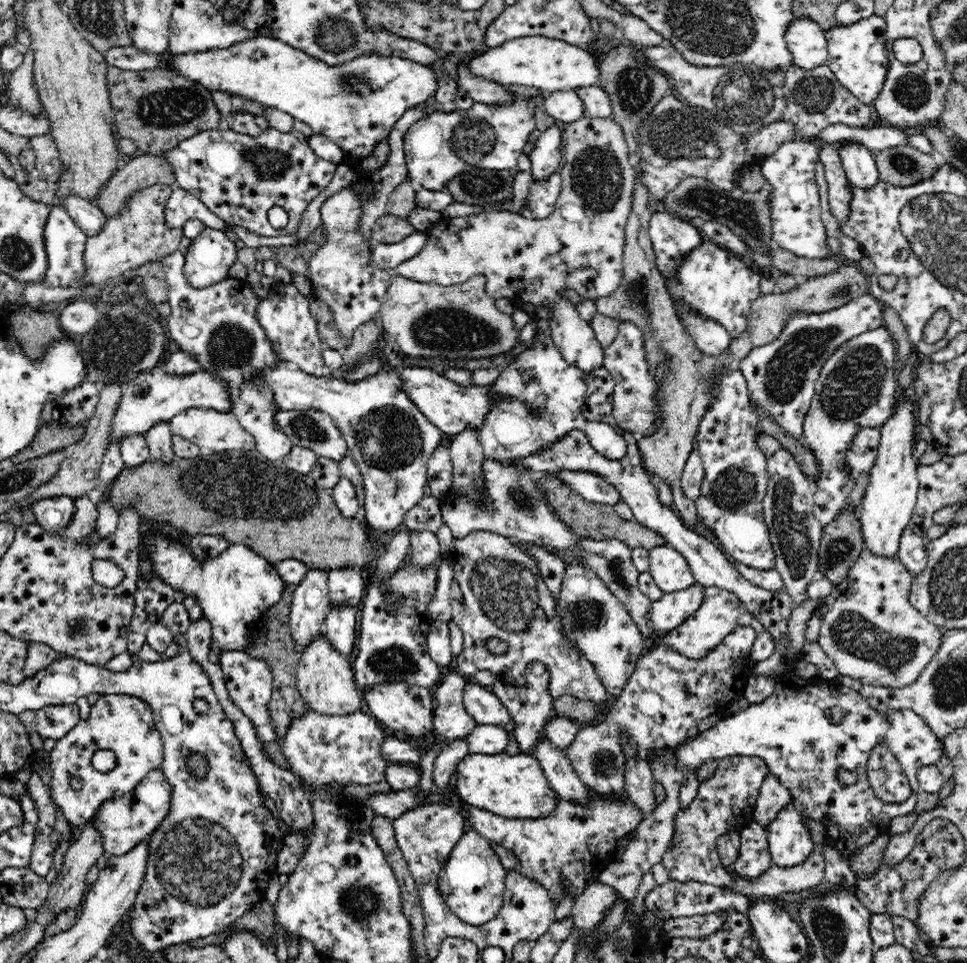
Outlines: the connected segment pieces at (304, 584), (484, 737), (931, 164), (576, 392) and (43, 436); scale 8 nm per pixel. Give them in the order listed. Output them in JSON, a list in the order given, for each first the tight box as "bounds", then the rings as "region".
[{"bounds":[289,568,330,652],"region":[[[312,568],[309,571],[304,576],[304,580],[294,586],[289,614],[289,627],[298,652],[301,652],[306,645],[309,645],[312,639],[317,639],[317,636],[324,632],[324,622],[327,612],[330,610],[330,600],[328,600],[328,573],[324,570]]]},{"bounds":[467,724,510,755],"region":[[[477,724],[467,741],[470,753],[493,755],[505,752],[510,736],[504,727]]]},{"bounds":[873,145,939,187],"region":[[[910,145],[882,149],[873,154],[879,180],[897,187],[907,187],[931,177],[939,167],[930,154]]]},{"bounds":[479,320,627,469],"region":[[[548,320],[536,321],[538,332],[533,346],[518,354],[491,386],[491,396],[495,401],[479,430],[484,456],[520,469],[520,459],[548,448],[572,430],[580,430],[588,437],[592,449],[604,458],[624,458],[627,449],[624,438],[604,421],[590,421],[582,413],[589,374],[564,361],[561,352],[554,346]]]},{"bounds":[9,422,88,463],"region":[[[42,422],[41,428],[30,446],[10,457],[9,460],[21,463],[25,460],[41,457],[48,454],[49,451],[57,451],[60,448],[71,449],[75,444],[78,444],[76,440],[80,441],[84,438],[86,426],[88,426],[87,422],[80,422],[78,427],[60,427],[60,424],[56,422],[48,424]]]}]

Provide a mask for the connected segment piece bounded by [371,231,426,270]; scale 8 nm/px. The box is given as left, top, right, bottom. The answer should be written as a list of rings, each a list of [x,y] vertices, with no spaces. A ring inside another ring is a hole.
[[[414,232],[404,240],[394,244],[371,244],[371,262],[377,268],[393,270],[405,260],[416,256],[426,244],[424,232]]]

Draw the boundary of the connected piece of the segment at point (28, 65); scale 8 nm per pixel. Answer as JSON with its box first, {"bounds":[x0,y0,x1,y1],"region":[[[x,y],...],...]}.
{"bounds":[5,47,43,115],"region":[[[28,47],[22,64],[11,71],[5,87],[6,99],[12,106],[18,107],[32,115],[42,115],[43,108],[33,80],[34,53]]]}

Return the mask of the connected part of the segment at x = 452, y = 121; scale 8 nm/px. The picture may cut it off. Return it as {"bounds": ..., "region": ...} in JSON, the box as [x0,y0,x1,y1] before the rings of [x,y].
{"bounds":[403,96,542,191],"region":[[[515,96],[515,102],[508,105],[484,105],[475,102],[468,110],[438,109],[420,120],[417,120],[403,136],[405,159],[409,178],[418,188],[431,191],[442,191],[446,184],[461,172],[472,169],[490,169],[493,171],[517,169],[518,156],[528,144],[528,136],[535,129],[534,109],[542,102],[542,96],[522,98]]]}

